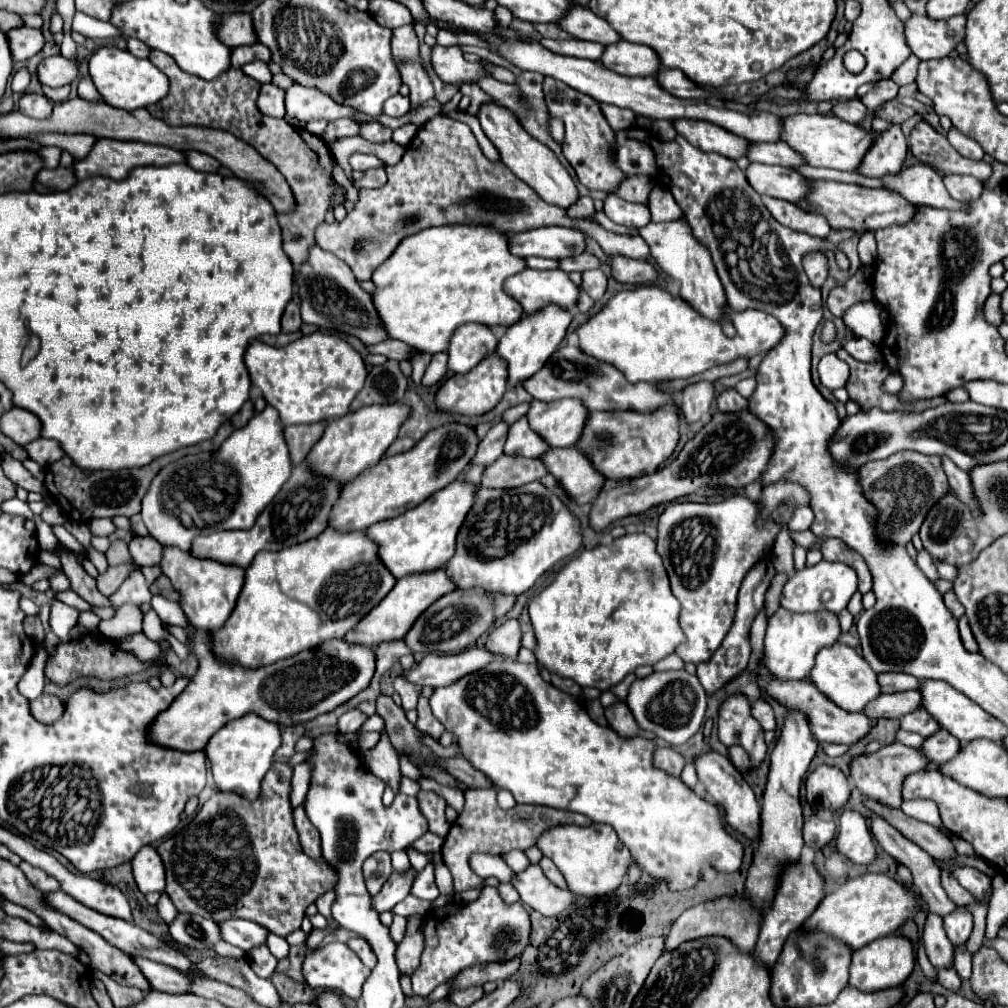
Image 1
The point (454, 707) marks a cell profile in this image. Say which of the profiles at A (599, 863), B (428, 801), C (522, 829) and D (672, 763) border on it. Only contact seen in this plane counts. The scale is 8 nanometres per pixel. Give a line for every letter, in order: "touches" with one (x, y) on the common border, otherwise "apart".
A: touches (617, 836)
B: apart
C: touches (557, 808)
D: touches (662, 768)

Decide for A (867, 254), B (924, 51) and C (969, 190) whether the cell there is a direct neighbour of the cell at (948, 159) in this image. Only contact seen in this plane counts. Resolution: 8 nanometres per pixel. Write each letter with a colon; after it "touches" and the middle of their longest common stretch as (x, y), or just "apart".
A: apart
B: apart
C: touches (964, 174)

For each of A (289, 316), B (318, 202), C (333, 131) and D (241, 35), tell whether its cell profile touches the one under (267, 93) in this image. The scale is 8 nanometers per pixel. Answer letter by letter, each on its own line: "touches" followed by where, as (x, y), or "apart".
A: apart
B: touches (260, 110)
C: apart
D: apart

